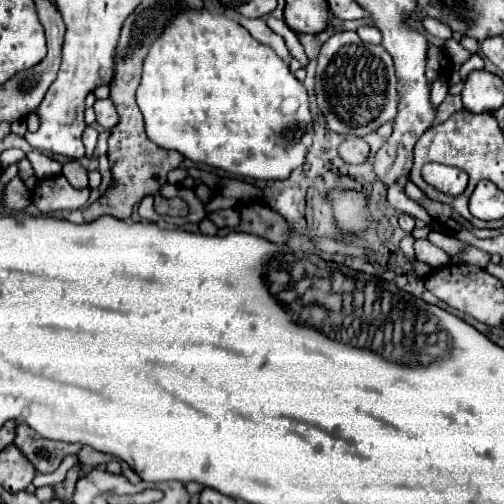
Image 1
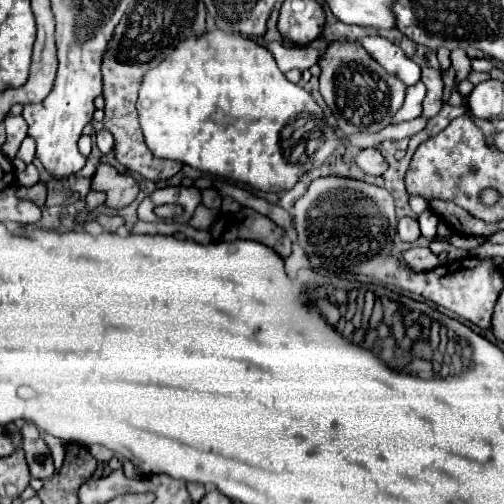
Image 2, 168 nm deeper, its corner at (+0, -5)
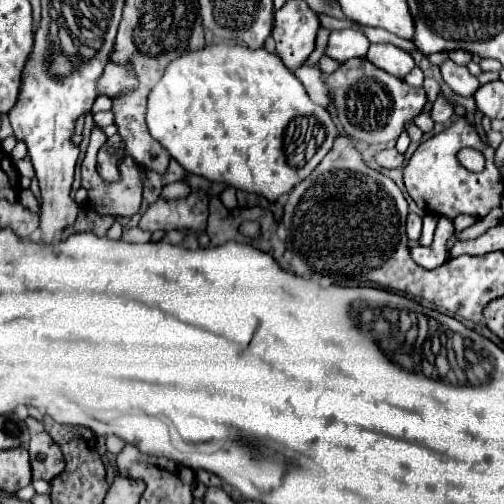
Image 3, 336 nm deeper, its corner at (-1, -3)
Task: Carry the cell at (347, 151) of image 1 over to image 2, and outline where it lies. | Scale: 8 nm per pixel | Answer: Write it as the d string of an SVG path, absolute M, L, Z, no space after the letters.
M378 148L360 150L360 154L356 156L356 162L368 174L384 174L388 170L388 162L384 160L384 156L380 154Z

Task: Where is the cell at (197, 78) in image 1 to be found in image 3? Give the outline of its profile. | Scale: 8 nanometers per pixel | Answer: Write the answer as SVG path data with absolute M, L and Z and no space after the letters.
M211 44L211 46L205 46L201 50L193 50L193 52L187 52L183 54L181 58L175 58L173 62L169 62L169 66L165 68L161 80L157 82L157 86L151 90L149 94L149 102L147 102L147 112L145 112L145 120L147 120L147 126L149 126L149 132L151 136L171 154L171 158L175 158L187 172L191 174L199 174L207 180L213 180L213 182L225 182L229 186L235 186L239 190L245 190L245 192L255 192L255 194L261 194L269 200L277 200L281 194L287 194L295 184L301 182L303 178L303 168L311 162L311 158L315 156L315 162L313 162L313 168L315 164L321 162L321 158L331 150L335 138L339 136L339 128L335 126L331 114L315 104L309 94L305 92L305 88L301 86L301 82L295 78L295 74L283 64L283 60L277 56L277 54L271 54L267 52L265 48L247 48L243 44Z

